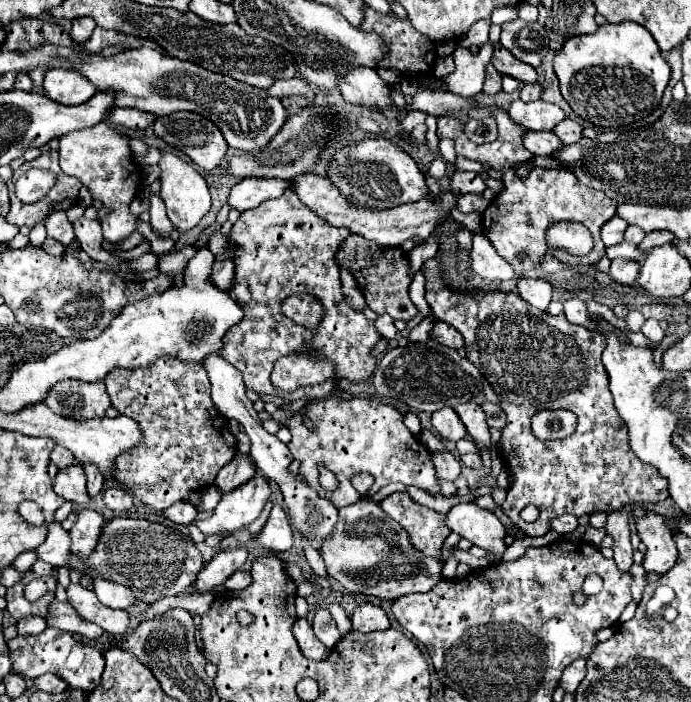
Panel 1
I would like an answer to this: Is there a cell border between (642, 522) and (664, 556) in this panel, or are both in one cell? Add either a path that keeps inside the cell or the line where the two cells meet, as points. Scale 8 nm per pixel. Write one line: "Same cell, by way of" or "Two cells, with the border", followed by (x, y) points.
Same cell, by way of (659, 534)

